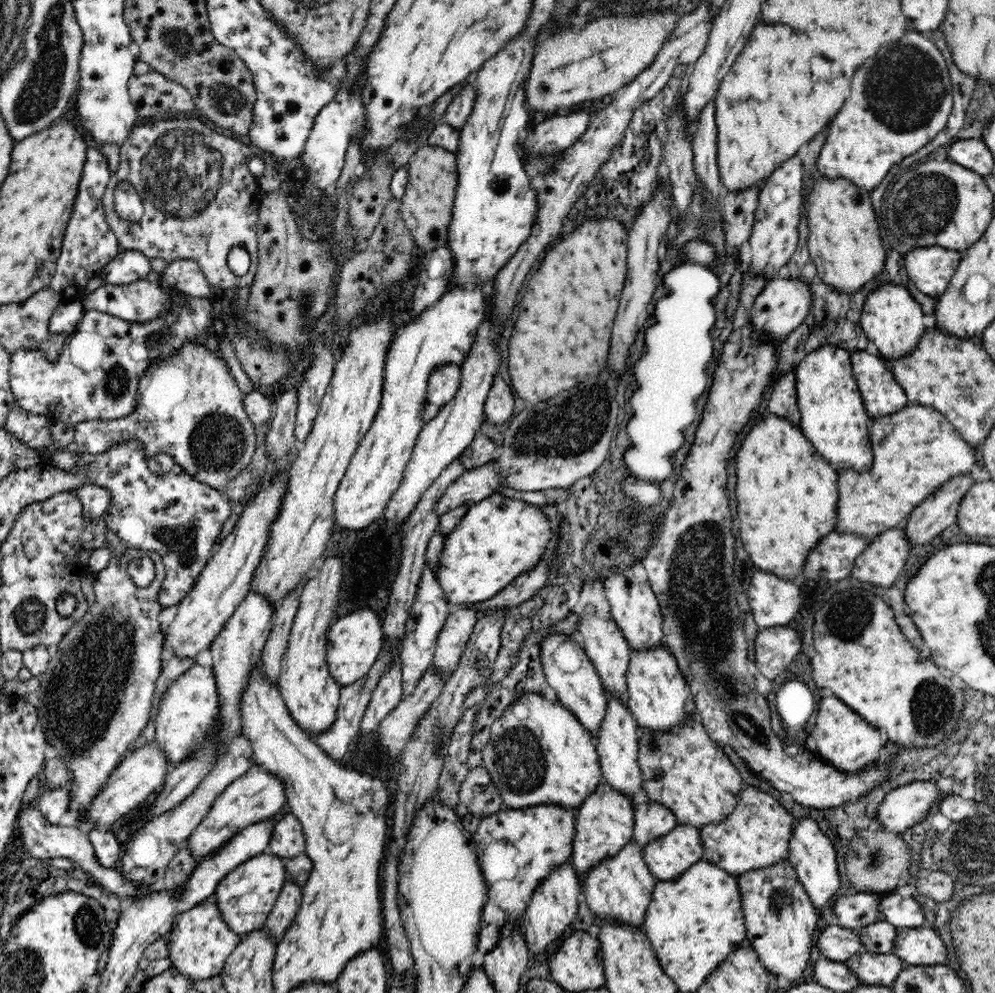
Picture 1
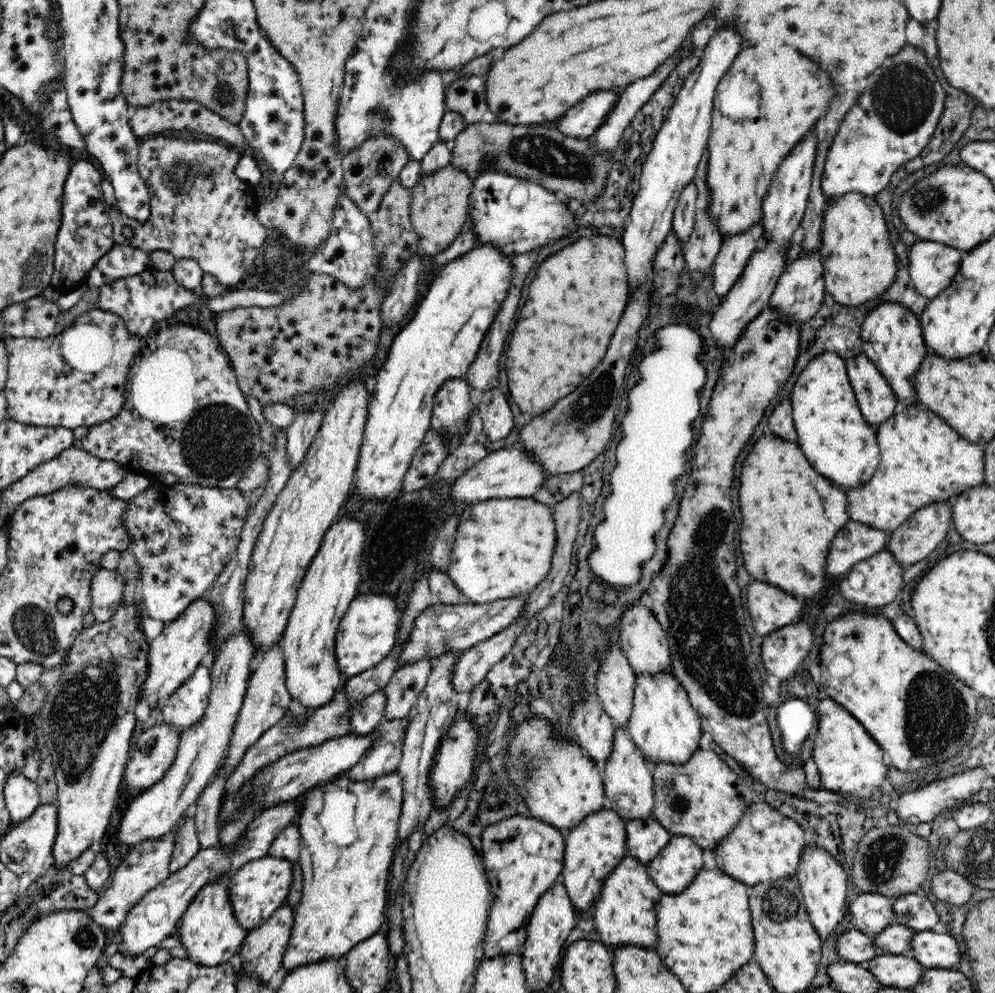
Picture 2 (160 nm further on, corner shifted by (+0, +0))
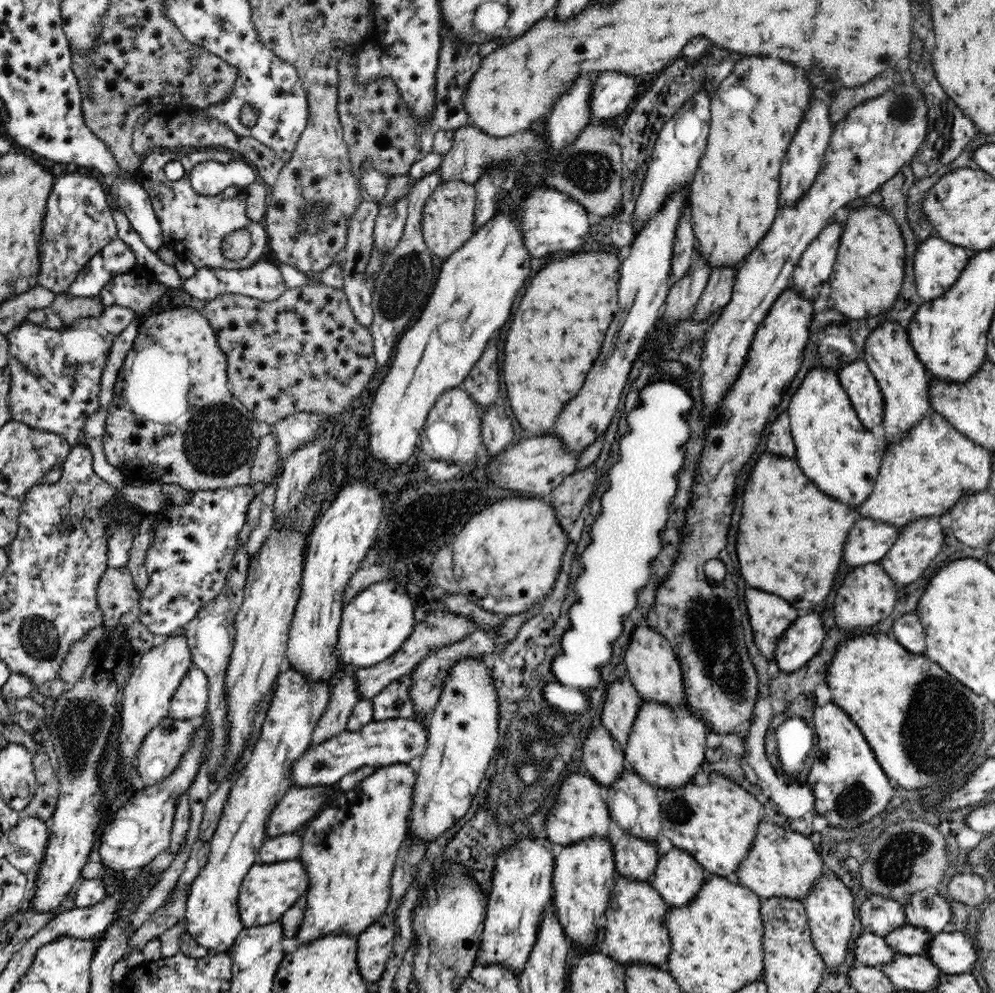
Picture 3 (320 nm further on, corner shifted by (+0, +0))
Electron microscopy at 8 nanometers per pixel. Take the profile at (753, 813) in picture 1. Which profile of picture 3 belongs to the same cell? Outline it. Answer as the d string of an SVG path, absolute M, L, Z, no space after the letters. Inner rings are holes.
M762 819L751 851L737 870L735 881L748 887L761 900L798 900L804 902L810 896L815 882L824 875L821 853L816 852L812 841L798 833L796 827L780 827Z

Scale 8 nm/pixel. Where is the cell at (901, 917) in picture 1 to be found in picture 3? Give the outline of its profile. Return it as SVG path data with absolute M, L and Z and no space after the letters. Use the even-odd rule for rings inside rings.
M937 892L914 893L904 908L908 925L918 927L931 936L950 929L952 924L951 906Z

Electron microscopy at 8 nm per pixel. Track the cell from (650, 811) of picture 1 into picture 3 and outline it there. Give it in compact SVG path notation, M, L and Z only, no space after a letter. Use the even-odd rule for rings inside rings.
M624 834L612 848L614 877L646 881L656 870L659 858L655 841L644 841Z

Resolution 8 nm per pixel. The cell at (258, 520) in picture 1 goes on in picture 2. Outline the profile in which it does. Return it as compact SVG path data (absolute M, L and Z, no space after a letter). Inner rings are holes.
M205 597L190 604L188 608L170 624L166 625L148 649L148 672L144 682L138 686L139 703L146 701L150 713L160 708L163 699L168 699L176 689L202 664L208 655L208 644L214 632L214 609Z

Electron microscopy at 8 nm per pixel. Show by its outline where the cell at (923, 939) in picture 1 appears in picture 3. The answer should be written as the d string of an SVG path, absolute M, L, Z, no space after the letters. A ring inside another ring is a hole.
M948 929L931 936L926 952L922 952L943 974L970 972L978 962L978 950L964 931Z

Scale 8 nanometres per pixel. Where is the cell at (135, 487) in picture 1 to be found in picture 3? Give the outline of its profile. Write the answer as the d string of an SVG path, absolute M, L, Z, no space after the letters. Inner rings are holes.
M251 485L224 488L216 491L194 492L187 504L174 506L168 502L166 510L155 515L155 541L146 556L146 570L149 582L142 590L137 612L140 623L148 627L154 636L172 636L182 630L188 621L205 604L212 602L222 591L231 575L236 550L236 534L246 522L248 504L254 498L255 490Z

